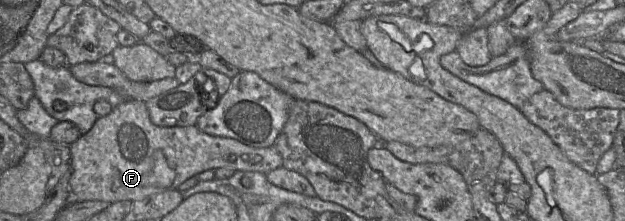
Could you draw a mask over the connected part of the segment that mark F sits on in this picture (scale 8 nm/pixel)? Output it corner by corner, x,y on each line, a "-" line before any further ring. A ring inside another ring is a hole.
126,99
119,105
112,108
112,111
103,117
98,117
94,126
85,134
82,134
78,140
70,145
71,159
70,167
72,174
70,178
71,187
71,202
83,202
88,200
99,200
108,202
109,204
122,201
130,200
132,202
142,200
150,195
157,194
166,190
178,189
179,185
191,176
197,175
205,170
215,170
217,168
230,168
234,171
257,171
267,175
268,172
282,166
282,157
274,146
266,148
253,148
244,145
238,140
209,135
201,131
196,125
182,126
182,127
161,127
152,123
149,111
144,101
135,99

